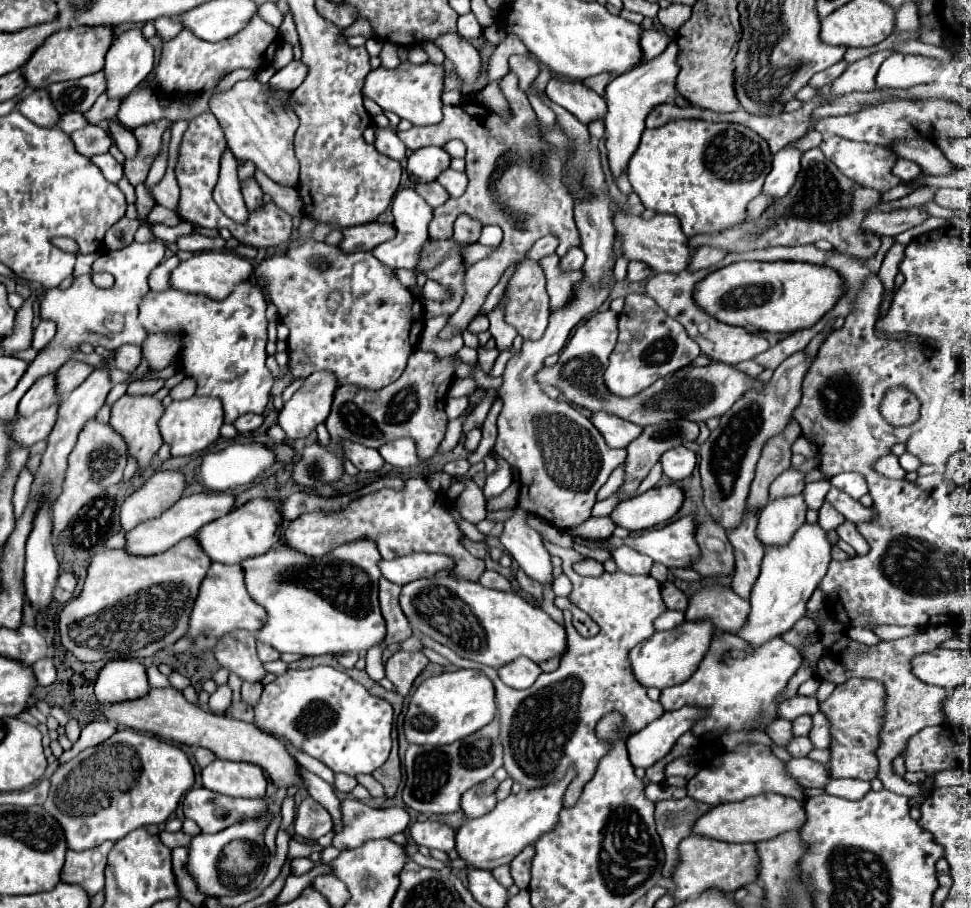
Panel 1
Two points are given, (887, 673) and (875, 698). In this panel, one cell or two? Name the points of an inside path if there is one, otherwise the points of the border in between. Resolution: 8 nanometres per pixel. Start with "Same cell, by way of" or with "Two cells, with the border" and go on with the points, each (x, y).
Two cells, with the border (838, 685), (846, 682), (849, 678), (856, 677), (879, 680), (879, 682), (885, 685), (887, 693), (885, 702), (886, 716), (880, 733), (881, 738)

